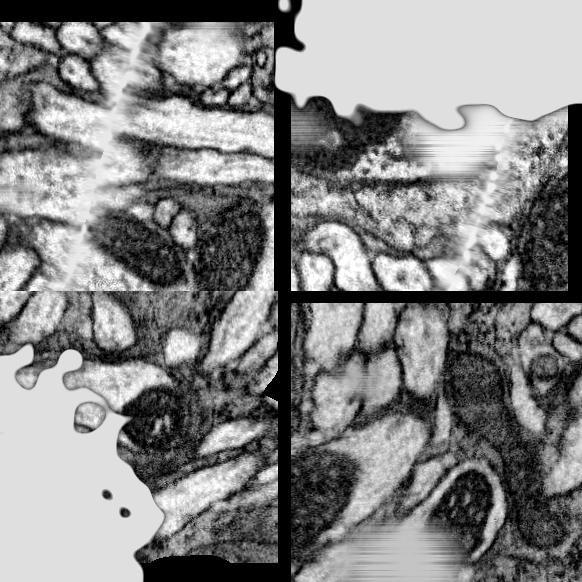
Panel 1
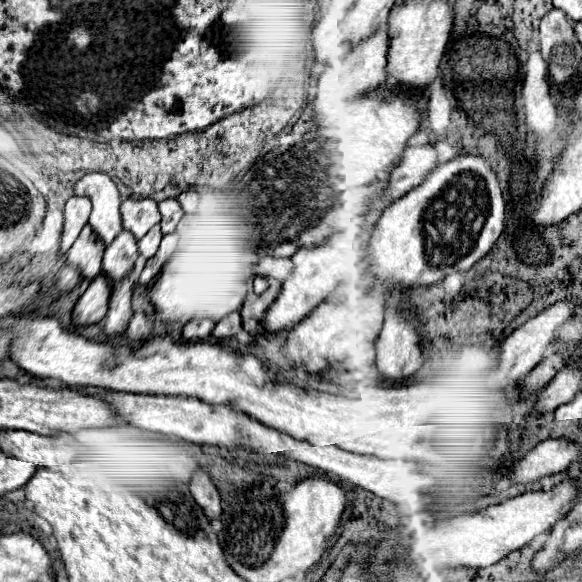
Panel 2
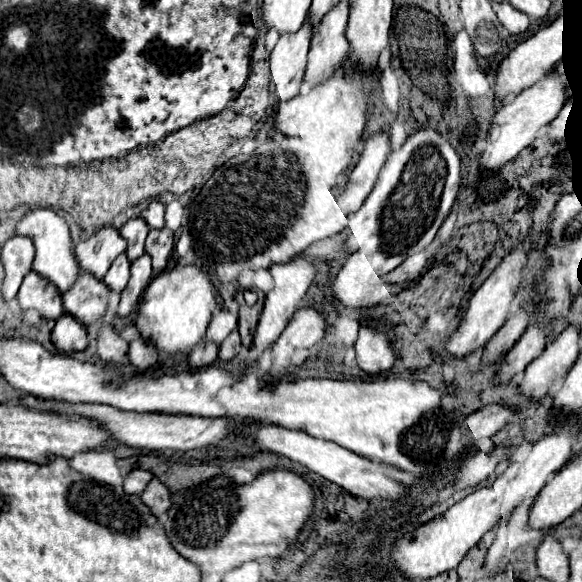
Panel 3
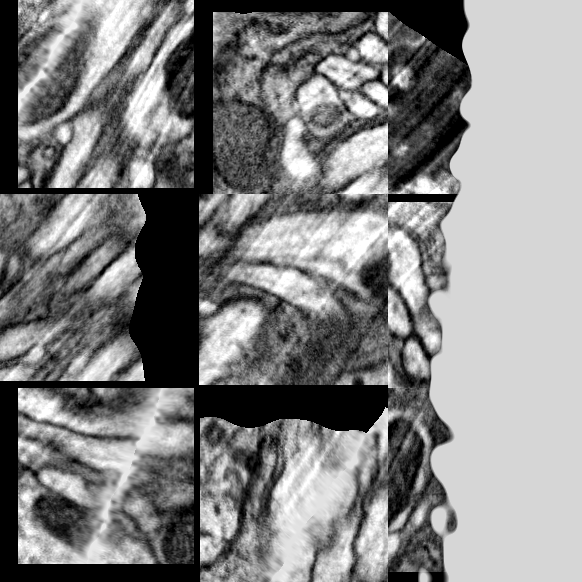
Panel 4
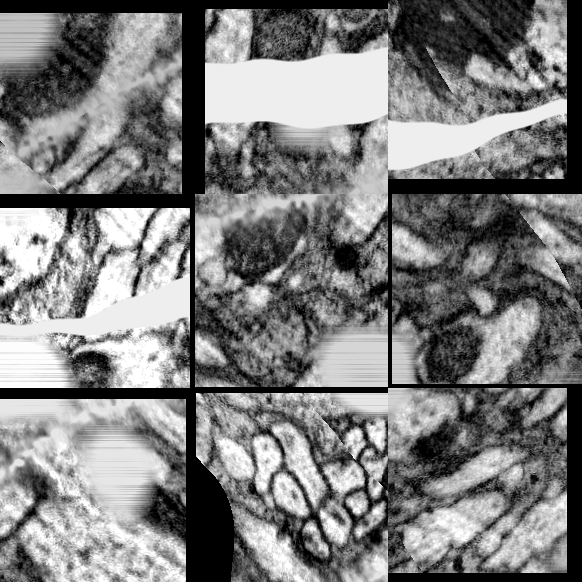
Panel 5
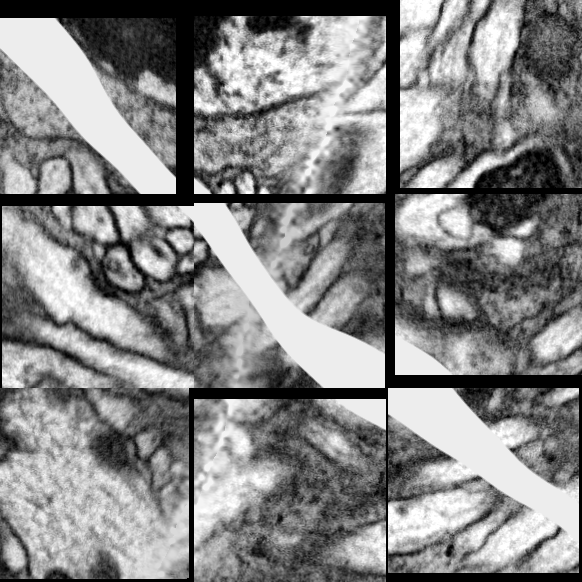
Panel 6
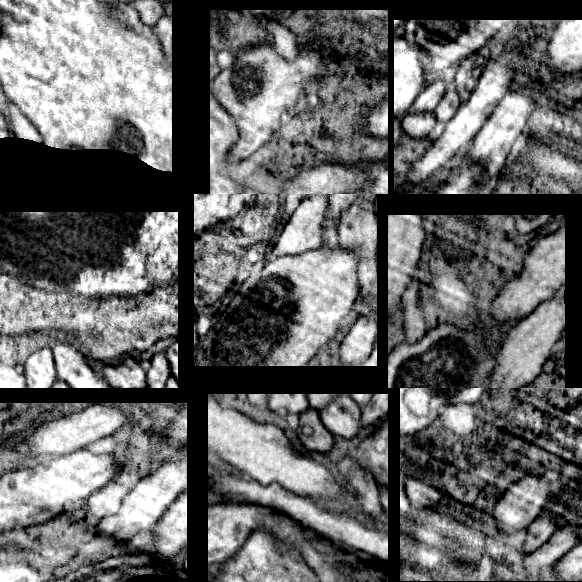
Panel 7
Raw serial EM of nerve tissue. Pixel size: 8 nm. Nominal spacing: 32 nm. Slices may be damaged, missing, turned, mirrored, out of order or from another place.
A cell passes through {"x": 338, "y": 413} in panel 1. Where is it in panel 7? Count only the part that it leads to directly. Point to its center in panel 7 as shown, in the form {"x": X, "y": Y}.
{"x": 303, "y": 233}

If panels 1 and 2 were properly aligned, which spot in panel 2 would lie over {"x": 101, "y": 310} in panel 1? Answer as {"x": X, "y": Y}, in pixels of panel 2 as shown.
{"x": 392, "y": 324}

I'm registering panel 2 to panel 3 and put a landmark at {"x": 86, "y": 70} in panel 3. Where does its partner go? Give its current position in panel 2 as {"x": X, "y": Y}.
{"x": 149, "y": 60}

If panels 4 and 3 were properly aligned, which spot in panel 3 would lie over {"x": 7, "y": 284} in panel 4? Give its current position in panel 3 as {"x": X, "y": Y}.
{"x": 448, "y": 419}

